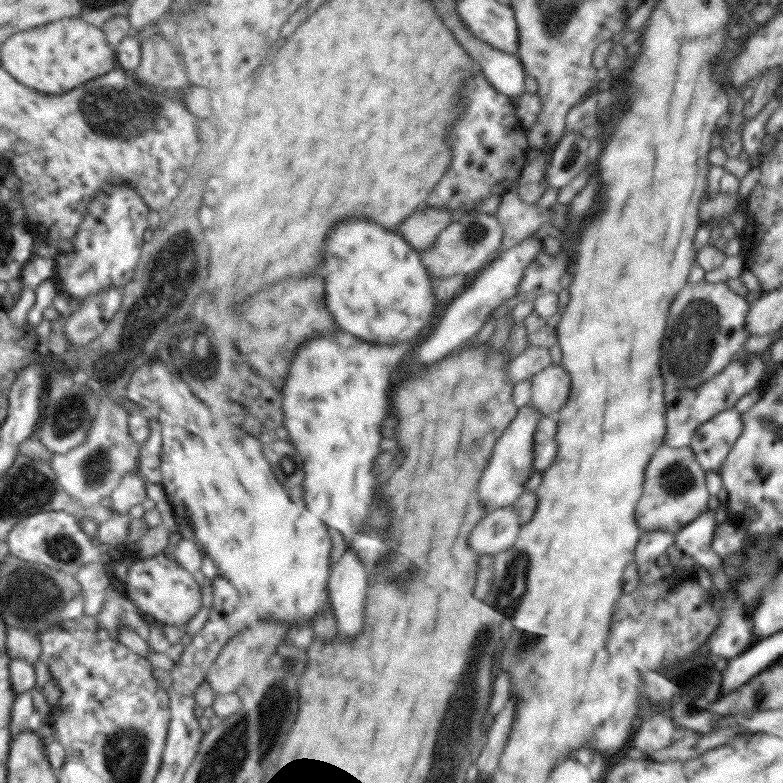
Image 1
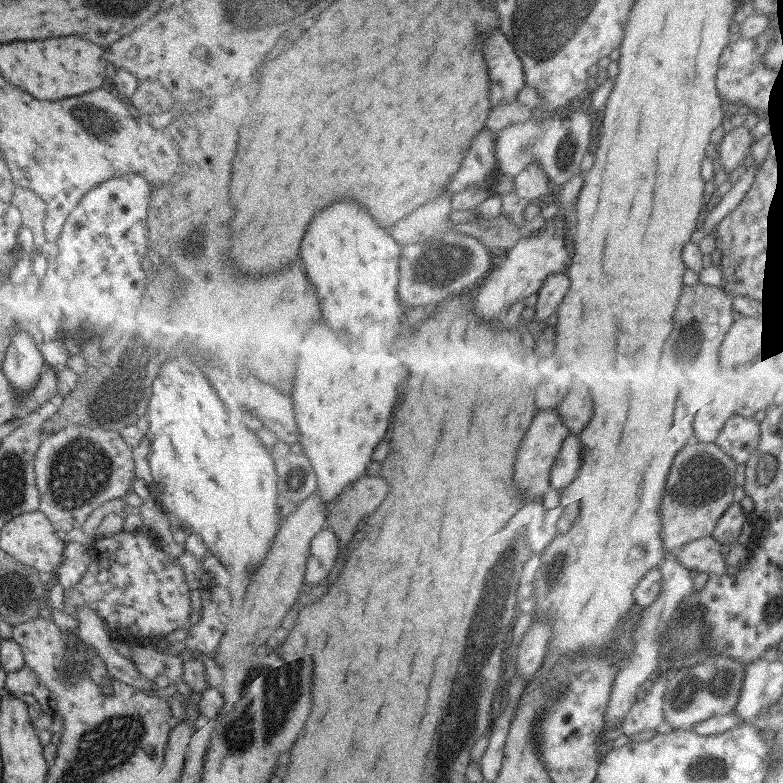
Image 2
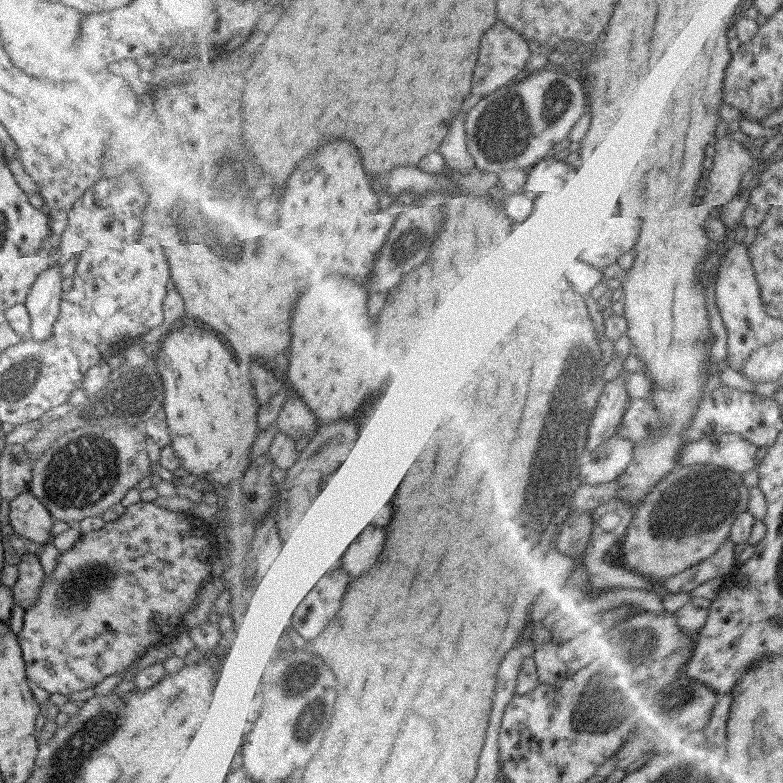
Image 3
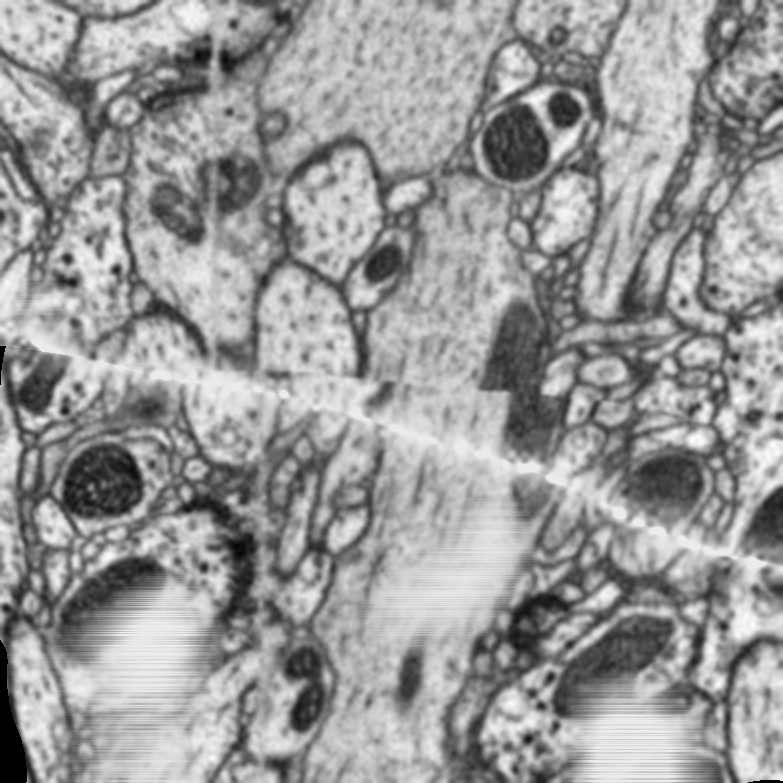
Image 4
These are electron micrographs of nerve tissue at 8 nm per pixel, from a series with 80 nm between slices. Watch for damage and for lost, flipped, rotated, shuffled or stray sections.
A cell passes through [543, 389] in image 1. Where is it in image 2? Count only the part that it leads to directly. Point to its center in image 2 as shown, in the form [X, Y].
[577, 410]

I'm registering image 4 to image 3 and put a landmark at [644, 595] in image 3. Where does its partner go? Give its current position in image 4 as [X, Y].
[638, 591]

